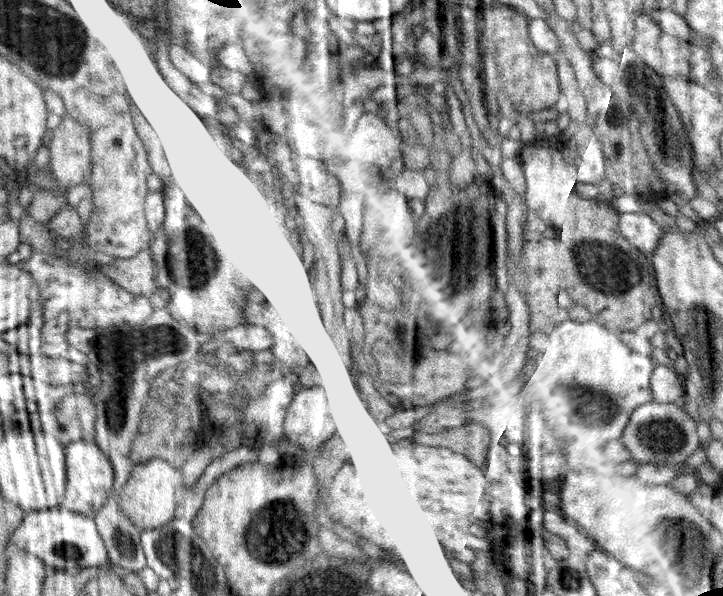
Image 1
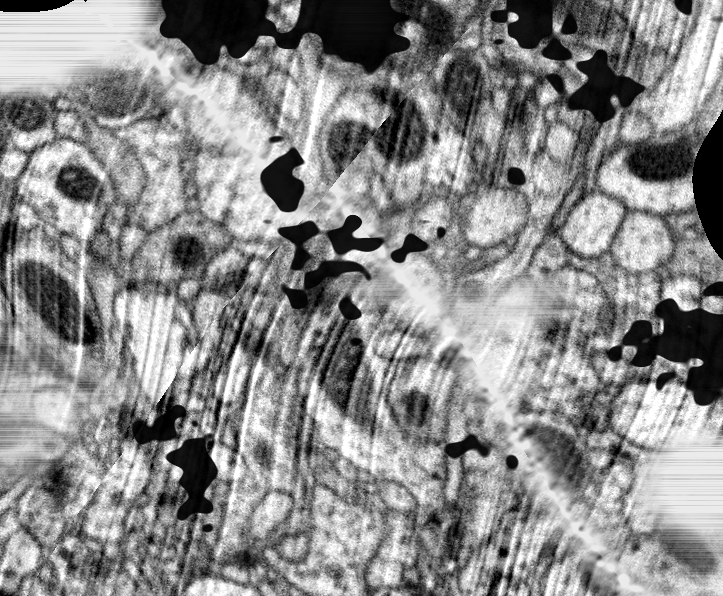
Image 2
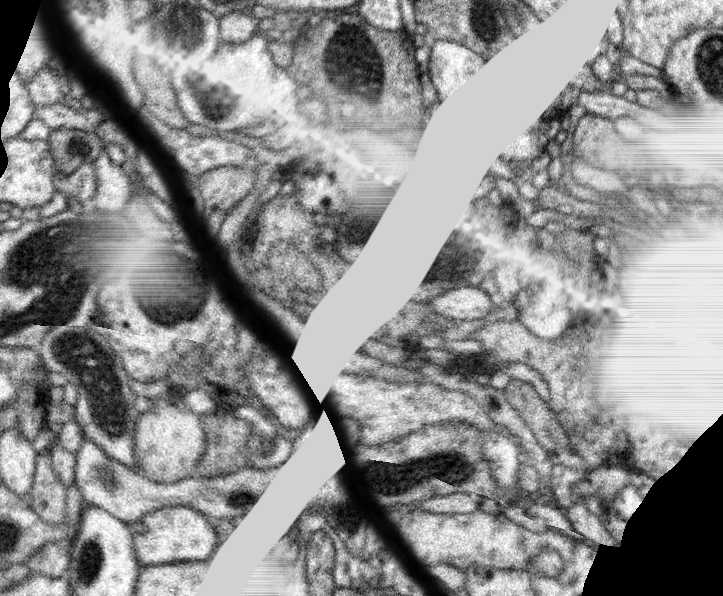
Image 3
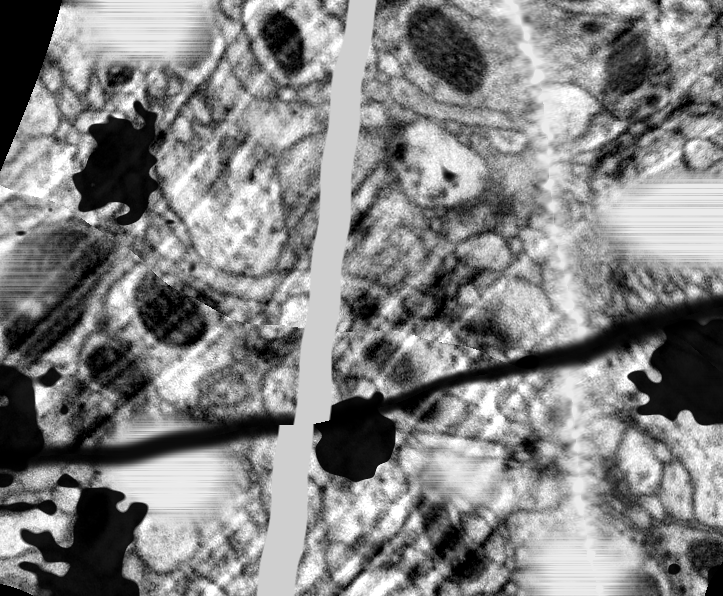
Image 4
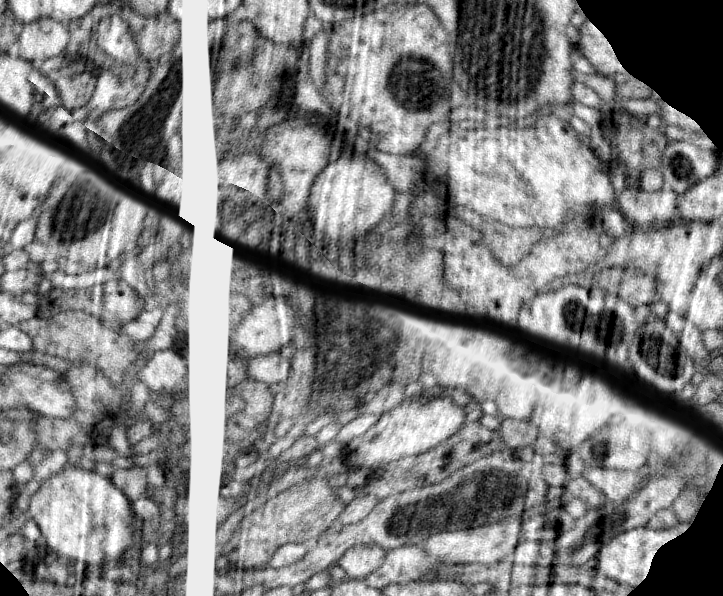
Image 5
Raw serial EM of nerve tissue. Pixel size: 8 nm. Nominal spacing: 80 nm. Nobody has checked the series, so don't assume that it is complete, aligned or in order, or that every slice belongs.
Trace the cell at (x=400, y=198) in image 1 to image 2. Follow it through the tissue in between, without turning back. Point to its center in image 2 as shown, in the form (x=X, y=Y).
(x=229, y=383)

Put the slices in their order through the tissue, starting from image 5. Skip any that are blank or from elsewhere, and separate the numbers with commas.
5, 1, 3, 4, 2

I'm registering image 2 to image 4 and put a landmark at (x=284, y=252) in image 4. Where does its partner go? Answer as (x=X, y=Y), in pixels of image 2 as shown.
(x=265, y=244)

